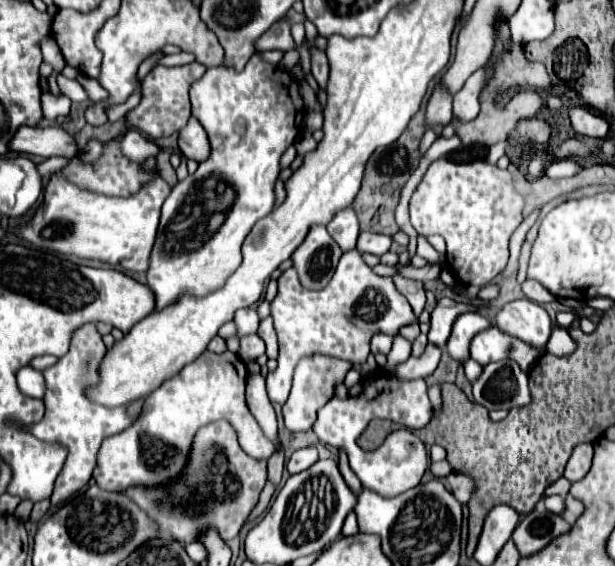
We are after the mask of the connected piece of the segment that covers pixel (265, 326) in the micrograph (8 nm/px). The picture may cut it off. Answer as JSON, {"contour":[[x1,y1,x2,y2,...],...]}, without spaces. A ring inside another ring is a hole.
{"contour":[[271,316,265,318,265,320,261,320,257,334,267,344,267,356,269,358,277,358,277,334,275,334,275,326,273,326,273,318]]}

